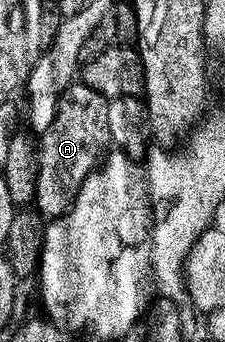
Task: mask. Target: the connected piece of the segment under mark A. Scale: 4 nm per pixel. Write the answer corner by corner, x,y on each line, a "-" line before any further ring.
82,84
68,86
59,96
51,128
44,130
39,138
36,213
46,220
60,218
67,213
83,180
87,180
87,176
98,169
110,146
107,99
99,91
93,91

